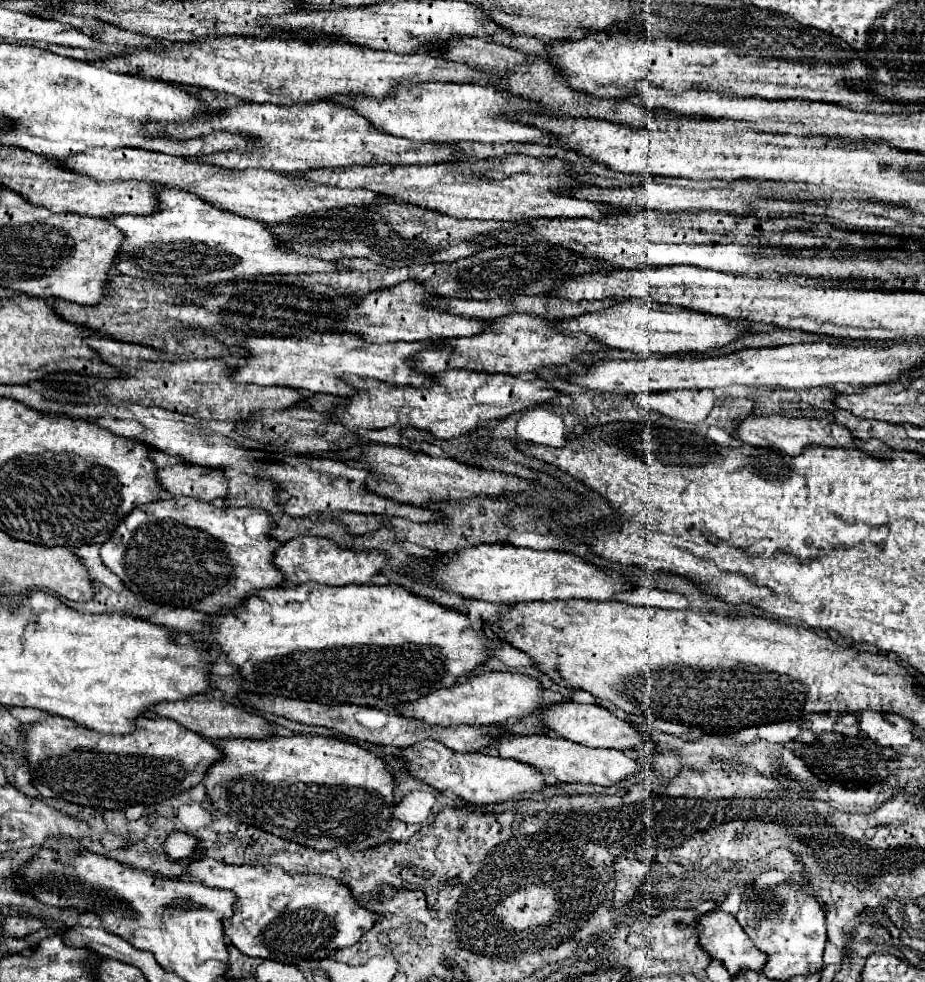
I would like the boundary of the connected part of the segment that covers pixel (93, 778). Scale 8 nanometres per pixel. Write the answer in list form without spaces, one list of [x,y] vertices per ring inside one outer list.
[[[47,717],[45,721],[35,721],[31,725],[25,725],[21,729],[21,733],[25,737],[25,759],[27,759],[29,771],[33,773],[31,785],[39,791],[41,797],[57,797],[57,799],[63,799],[63,801],[69,801],[69,803],[89,805],[89,807],[103,807],[103,809],[125,809],[129,805],[149,805],[149,803],[155,803],[155,801],[179,795],[179,791],[187,791],[187,789],[195,787],[197,783],[201,783],[201,779],[207,773],[207,769],[215,761],[221,759],[219,749],[211,741],[205,741],[201,735],[197,735],[193,731],[187,731],[179,723],[175,723],[171,719],[163,719],[163,717],[137,717],[135,719],[135,731],[127,733],[127,735],[101,735],[97,731],[89,731],[85,727],[77,727],[73,721],[67,721],[67,719],[61,719],[61,717]]]

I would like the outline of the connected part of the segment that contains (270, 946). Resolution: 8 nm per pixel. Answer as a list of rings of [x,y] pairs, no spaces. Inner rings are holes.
[[[213,859],[187,865],[189,877],[209,887],[231,889],[237,895],[233,917],[223,921],[225,935],[247,957],[301,965],[331,957],[337,949],[353,945],[381,915],[361,907],[345,883],[331,877],[291,875],[277,865],[225,865]]]

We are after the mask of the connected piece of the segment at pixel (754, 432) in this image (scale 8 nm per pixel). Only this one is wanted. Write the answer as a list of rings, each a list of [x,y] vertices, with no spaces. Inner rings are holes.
[[[749,415],[745,419],[739,419],[737,437],[743,443],[755,445],[755,447],[771,447],[777,451],[783,451],[791,457],[799,455],[803,447],[807,445],[823,445],[823,447],[857,447],[857,441],[849,433],[847,427],[837,425],[829,419],[809,419],[809,417],[785,417],[785,415]]]

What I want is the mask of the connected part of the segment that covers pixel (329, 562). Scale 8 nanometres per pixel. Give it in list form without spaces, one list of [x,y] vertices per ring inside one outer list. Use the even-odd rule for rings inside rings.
[[[293,537],[287,543],[283,543],[275,555],[273,565],[285,575],[283,587],[301,585],[307,581],[321,583],[321,585],[365,585],[369,583],[381,567],[387,565],[387,557],[379,551],[371,553],[357,553],[349,549],[341,549],[329,539],[317,539],[317,537]]]

